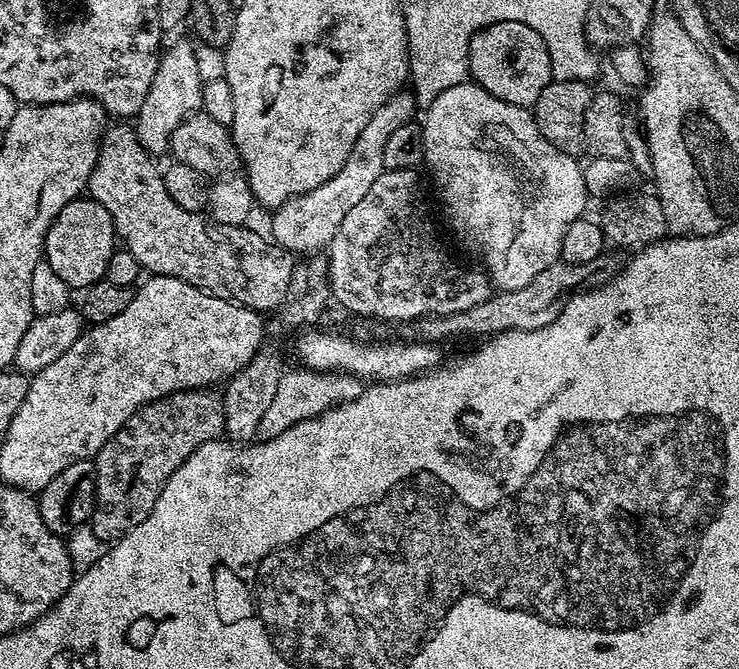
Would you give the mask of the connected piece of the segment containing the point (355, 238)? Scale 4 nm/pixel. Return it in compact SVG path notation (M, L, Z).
M415 168L406 170L386 170L370 186L358 206L350 209L350 214L342 218L338 234L326 249L328 277L331 285L331 299L340 303L348 312L356 316L369 316L372 320L421 320L423 316L445 316L468 312L472 306L486 302L493 295L494 288L487 275L479 267L463 268L444 249L436 224L428 213L428 200L420 185L421 173Z

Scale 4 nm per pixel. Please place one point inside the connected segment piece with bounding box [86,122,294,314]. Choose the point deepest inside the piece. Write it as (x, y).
(231, 262)

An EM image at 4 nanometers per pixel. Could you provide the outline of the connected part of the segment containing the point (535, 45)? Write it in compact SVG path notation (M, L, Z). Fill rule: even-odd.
M498 22L474 34L468 51L468 71L471 79L490 90L494 98L521 106L535 105L538 94L553 81L550 54L542 34L522 22Z

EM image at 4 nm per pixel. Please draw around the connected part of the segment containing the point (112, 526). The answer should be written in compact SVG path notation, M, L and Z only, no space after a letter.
M191 388L189 392L171 392L160 400L144 404L130 419L121 426L118 434L102 446L102 450L95 456L96 486L94 489L94 503L90 508L90 527L98 538L105 542L121 540L138 522L146 522L146 518L154 510L154 502L158 502L158 494L166 486L170 474L198 450L211 440L219 440L225 435L224 401L221 393L206 388Z

